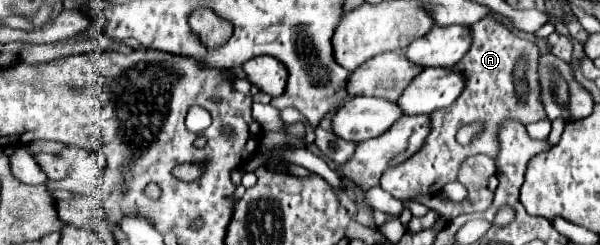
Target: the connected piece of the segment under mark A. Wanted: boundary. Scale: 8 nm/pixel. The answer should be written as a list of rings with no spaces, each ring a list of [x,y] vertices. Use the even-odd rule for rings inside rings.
[[[483,18],[481,22],[475,22],[469,26],[473,30],[473,46],[469,54],[455,66],[455,70],[461,70],[467,74],[467,84],[463,94],[453,102],[453,106],[441,108],[433,112],[433,130],[425,142],[425,146],[409,158],[409,162],[403,162],[403,166],[395,166],[393,170],[387,170],[381,176],[381,188],[389,192],[391,196],[399,200],[409,200],[415,194],[439,194],[445,184],[457,180],[459,166],[477,154],[485,154],[489,158],[497,158],[499,154],[499,142],[497,142],[497,132],[505,120],[519,120],[523,126],[531,122],[539,122],[545,118],[545,110],[541,104],[541,86],[539,86],[539,74],[537,74],[537,62],[539,62],[539,48],[535,40],[525,38],[509,30],[505,24],[497,22],[495,18]],[[519,56],[527,56],[529,60],[529,84],[531,92],[525,104],[519,104],[515,94],[513,94],[513,84],[511,84],[511,70],[513,64]],[[481,120],[485,124],[485,130],[481,136],[469,144],[461,146],[455,140],[455,134],[461,126]]]

